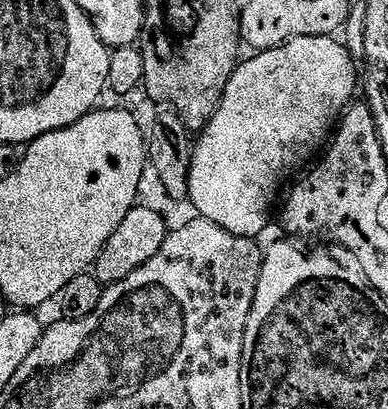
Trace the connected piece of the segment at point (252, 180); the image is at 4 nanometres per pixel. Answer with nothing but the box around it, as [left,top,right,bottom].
[188,35,360,239]

